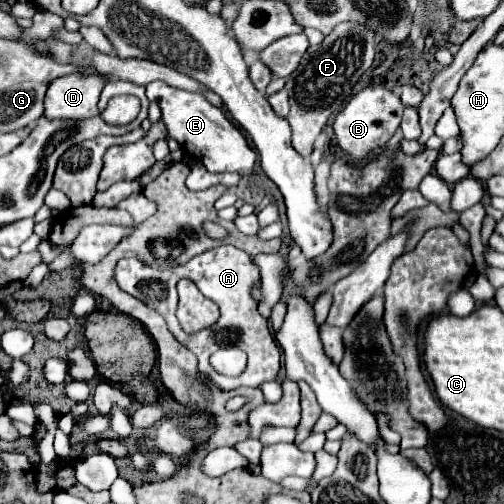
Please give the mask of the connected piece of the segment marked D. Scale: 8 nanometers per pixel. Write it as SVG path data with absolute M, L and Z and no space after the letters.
M72 73L58 77L50 83L44 99L44 115L48 119L86 119L94 117L98 111L98 97L104 85L108 83L106 75L82 75L82 73Z

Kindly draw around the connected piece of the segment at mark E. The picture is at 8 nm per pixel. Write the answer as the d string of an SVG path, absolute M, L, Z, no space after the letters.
M162 81L146 85L146 97L156 99L162 109L162 121L168 129L168 137L176 139L186 155L196 157L210 173L236 171L240 177L252 177L256 165L256 151L248 145L244 133L224 115L224 111L208 103L200 93L170 87Z

